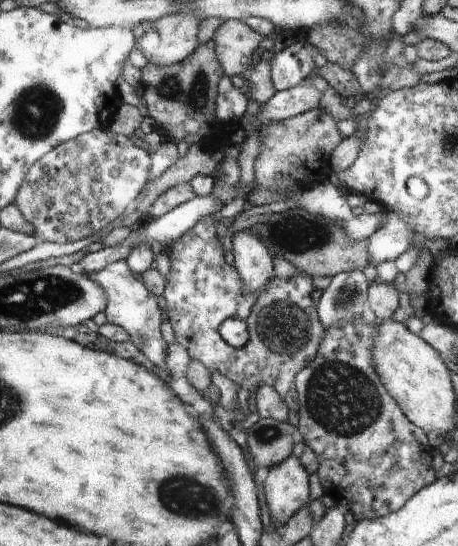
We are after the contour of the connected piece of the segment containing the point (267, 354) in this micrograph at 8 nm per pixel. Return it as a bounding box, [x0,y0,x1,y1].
[161,216,325,410]

